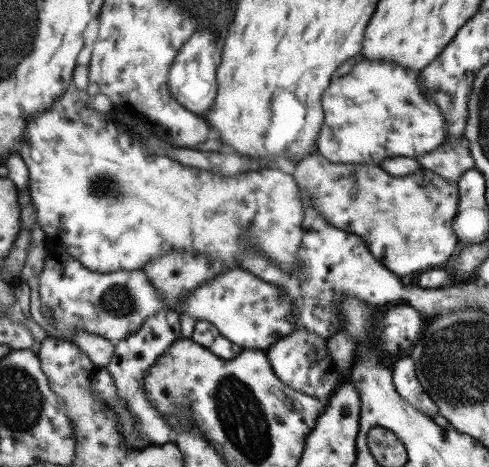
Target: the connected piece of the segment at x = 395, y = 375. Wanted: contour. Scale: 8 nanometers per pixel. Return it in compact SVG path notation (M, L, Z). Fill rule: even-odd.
M396 358L393 361L392 378L398 394L408 404L422 411L426 416L435 417L439 413L438 406L428 396L416 376L412 358Z

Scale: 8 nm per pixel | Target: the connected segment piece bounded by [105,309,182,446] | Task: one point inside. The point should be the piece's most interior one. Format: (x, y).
(133, 356)

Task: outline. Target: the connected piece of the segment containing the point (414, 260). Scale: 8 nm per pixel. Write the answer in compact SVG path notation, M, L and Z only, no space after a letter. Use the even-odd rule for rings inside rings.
M314 153L296 166L294 180L300 189L308 191L306 203L311 203L332 226L360 236L372 256L398 276L445 267L459 244L453 230L460 200L459 186L456 181L443 179L430 169L420 168L414 173L397 177L384 172L379 165L334 164Z

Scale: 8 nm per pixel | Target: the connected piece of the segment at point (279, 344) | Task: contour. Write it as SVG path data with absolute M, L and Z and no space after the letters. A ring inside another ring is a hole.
M296 329L290 335L277 340L265 353L270 360L274 374L284 384L298 392L321 400L321 404L328 404L329 397L338 387L338 382L335 381L335 375L330 369L327 339L308 329Z

